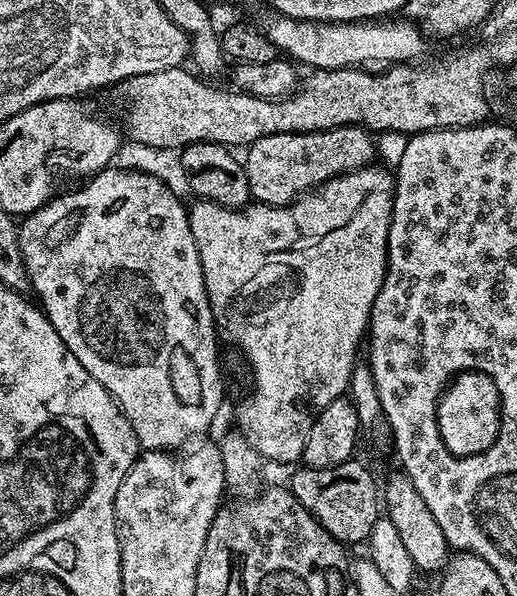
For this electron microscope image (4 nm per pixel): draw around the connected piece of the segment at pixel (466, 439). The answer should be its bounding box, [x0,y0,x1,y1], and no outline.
[438,371,499,456]

